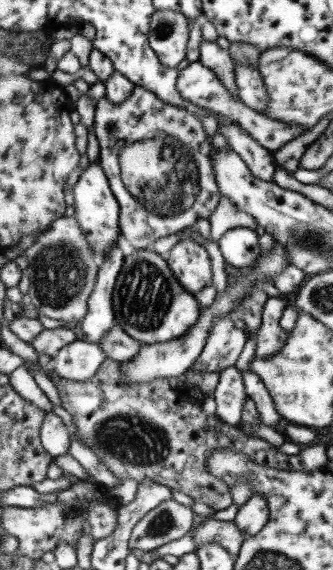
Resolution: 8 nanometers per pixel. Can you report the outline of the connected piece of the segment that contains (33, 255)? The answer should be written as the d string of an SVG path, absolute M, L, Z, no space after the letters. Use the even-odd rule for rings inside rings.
M63 215L50 223L22 254L27 258L31 280L28 300L38 312L61 321L82 320L88 312L89 296L96 282L99 262L75 215Z

